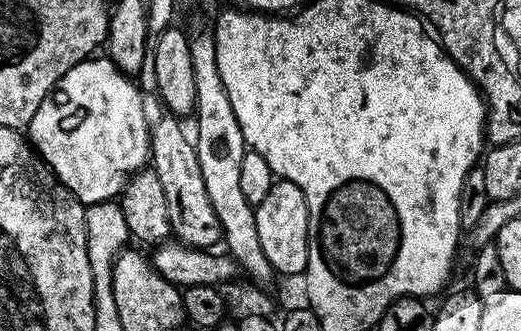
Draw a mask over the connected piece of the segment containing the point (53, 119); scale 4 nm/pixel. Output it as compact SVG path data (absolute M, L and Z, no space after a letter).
M88 57L60 77L51 94L41 101L37 113L33 113L29 124L29 139L36 152L84 205L114 200L128 178L148 166L151 154L151 138L136 80L124 75L110 58L99 58Z

